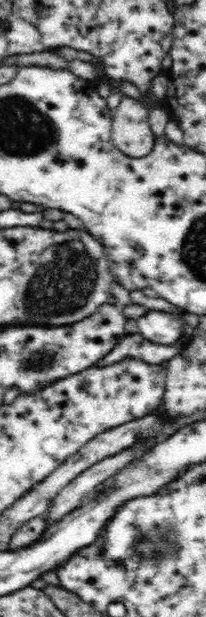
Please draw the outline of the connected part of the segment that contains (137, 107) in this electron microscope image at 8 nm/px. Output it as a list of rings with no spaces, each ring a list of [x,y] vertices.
[[[124,96],[112,112],[112,140],[127,157],[139,159],[151,153],[156,136],[141,100]]]

